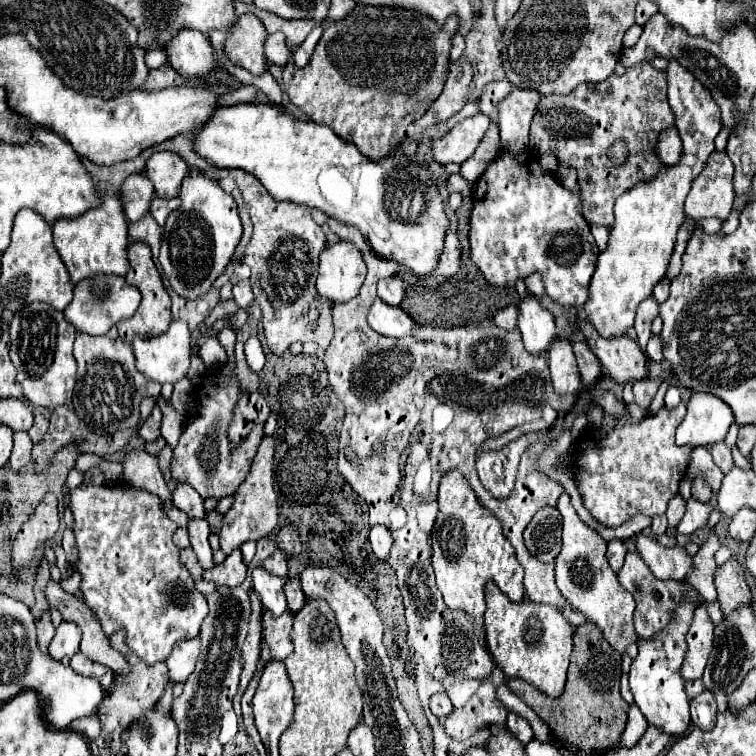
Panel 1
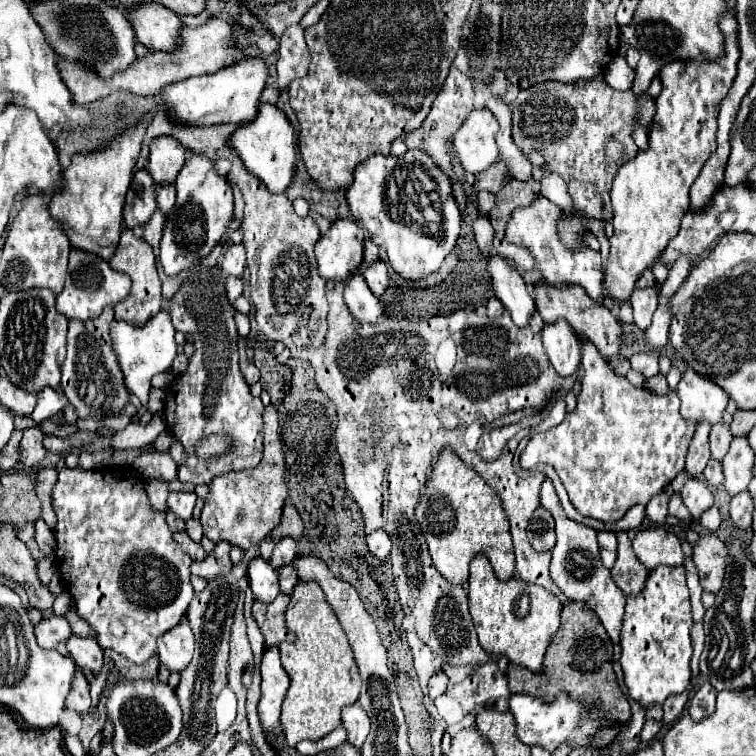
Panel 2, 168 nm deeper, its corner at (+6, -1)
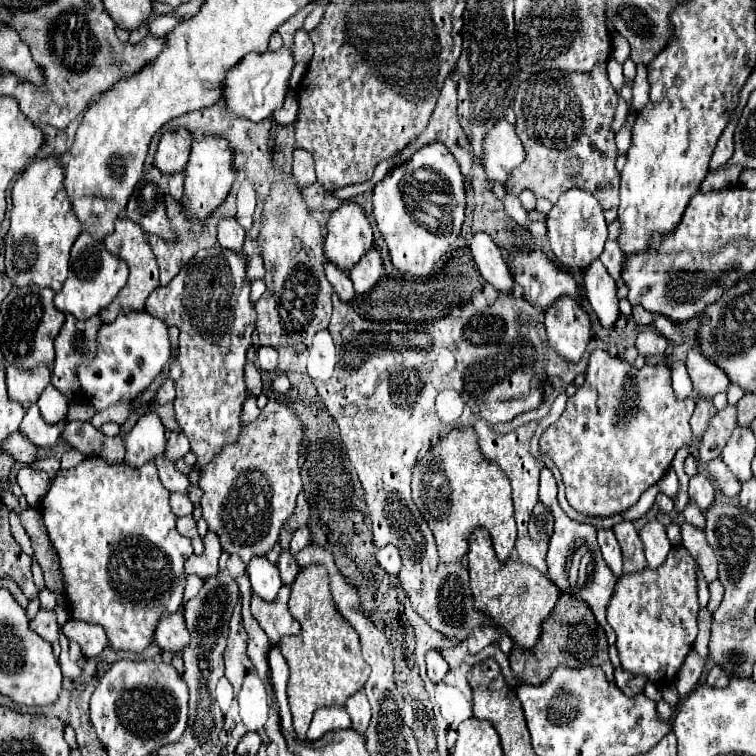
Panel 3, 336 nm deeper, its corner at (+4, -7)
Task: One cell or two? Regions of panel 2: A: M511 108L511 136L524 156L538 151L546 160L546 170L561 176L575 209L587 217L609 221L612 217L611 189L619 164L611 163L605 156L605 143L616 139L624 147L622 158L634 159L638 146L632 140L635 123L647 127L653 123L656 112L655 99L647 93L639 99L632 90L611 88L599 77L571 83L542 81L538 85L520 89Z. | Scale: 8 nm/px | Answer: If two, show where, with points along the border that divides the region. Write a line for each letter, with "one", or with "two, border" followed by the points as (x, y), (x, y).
A: one

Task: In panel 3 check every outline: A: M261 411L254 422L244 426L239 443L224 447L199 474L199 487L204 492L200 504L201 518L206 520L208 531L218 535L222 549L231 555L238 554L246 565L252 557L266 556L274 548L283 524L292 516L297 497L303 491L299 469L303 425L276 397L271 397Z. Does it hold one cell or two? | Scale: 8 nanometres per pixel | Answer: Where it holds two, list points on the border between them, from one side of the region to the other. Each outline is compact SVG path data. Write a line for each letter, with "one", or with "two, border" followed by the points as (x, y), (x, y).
A: one

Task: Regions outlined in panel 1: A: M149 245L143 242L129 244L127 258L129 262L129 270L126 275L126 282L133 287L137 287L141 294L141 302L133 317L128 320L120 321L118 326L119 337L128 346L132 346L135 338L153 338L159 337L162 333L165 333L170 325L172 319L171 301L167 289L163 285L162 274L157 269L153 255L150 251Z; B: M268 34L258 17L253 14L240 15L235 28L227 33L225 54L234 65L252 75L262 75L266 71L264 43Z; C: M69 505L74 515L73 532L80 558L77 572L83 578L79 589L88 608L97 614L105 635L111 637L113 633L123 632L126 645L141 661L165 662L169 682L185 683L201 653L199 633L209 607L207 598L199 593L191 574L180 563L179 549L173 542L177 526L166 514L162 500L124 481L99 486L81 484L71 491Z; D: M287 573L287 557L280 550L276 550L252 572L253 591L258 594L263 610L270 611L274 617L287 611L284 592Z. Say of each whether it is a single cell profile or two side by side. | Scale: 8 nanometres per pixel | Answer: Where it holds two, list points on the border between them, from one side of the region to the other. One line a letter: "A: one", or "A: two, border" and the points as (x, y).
A: one
B: one
C: two, border (198, 637), (194, 636), (186, 640), (180, 640), (171, 649), (165, 662)
D: two, border (261, 565), (270, 573), (285, 577)

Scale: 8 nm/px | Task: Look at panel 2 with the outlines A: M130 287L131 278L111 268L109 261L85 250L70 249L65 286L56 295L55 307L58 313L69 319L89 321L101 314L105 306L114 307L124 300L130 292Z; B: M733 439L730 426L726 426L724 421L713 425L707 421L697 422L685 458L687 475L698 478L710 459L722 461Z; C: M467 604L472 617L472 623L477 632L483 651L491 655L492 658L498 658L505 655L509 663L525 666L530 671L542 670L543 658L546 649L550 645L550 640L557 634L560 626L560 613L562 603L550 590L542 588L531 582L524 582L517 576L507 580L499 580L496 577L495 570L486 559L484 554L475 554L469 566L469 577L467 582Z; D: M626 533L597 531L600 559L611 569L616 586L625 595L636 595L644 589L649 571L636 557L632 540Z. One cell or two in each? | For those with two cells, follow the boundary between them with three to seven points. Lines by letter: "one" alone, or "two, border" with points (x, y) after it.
A: one
B: two, border (711, 425), (708, 432), (708, 446), (711, 458)
C: one
D: two, border (616, 533), (616, 557), (611, 568)

